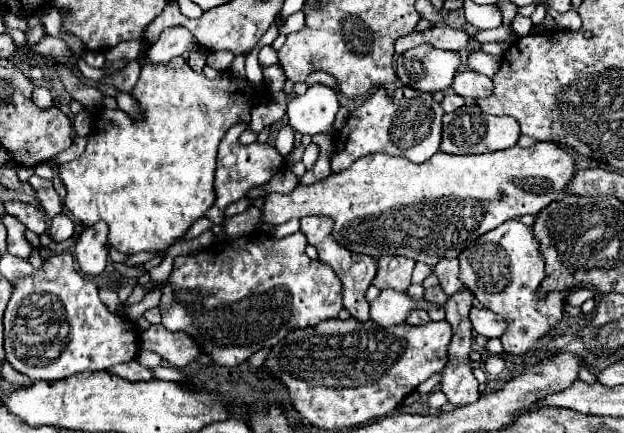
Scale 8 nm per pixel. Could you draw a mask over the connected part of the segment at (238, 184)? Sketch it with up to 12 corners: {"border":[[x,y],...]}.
{"border":[[248,123],[221,140],[217,200],[207,212],[223,222],[225,208],[285,168],[271,144],[239,144]]}

